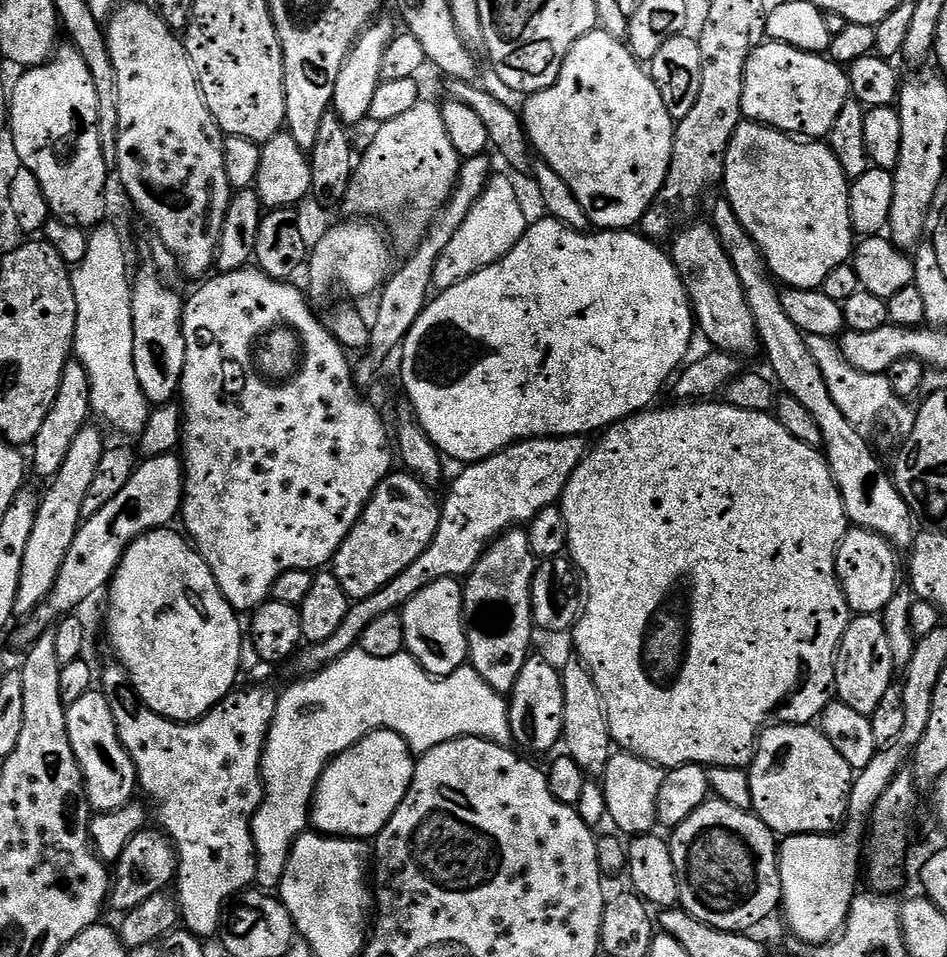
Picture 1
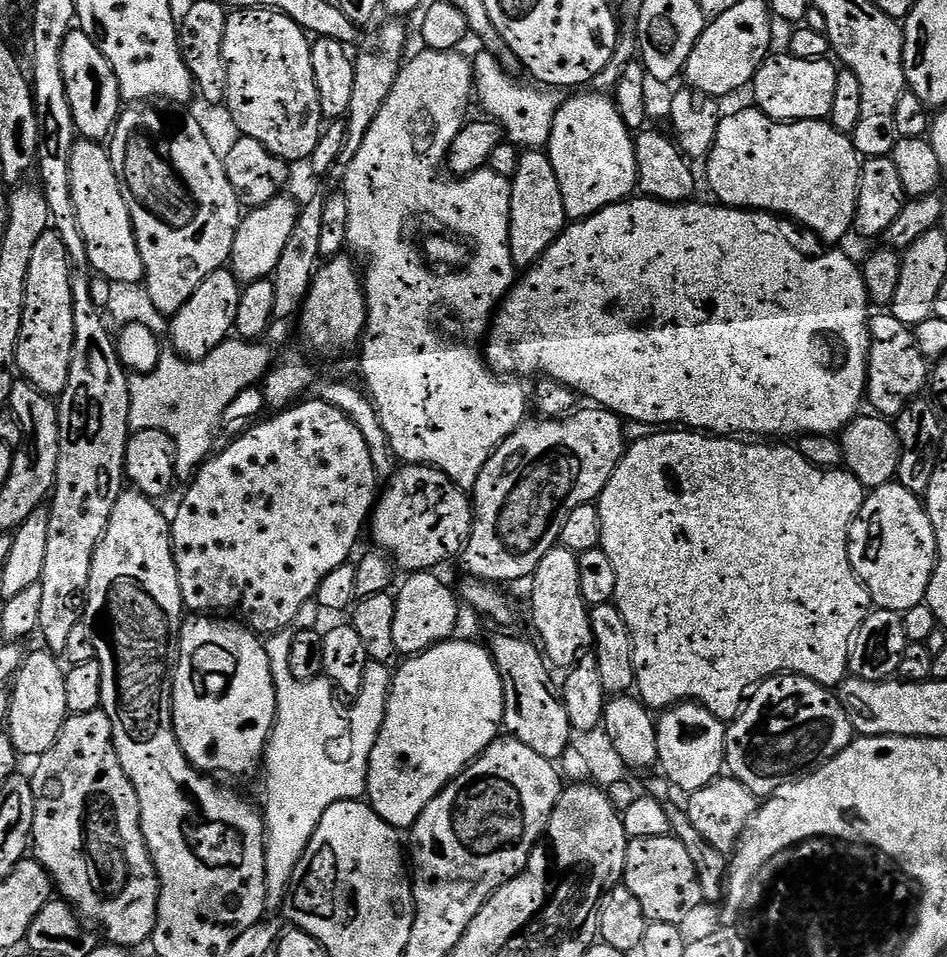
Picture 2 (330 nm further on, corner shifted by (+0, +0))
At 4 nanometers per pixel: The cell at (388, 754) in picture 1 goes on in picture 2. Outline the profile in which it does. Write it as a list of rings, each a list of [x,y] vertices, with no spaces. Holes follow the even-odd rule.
[[[453,638],[444,641],[443,644],[436,644],[433,648],[427,648],[425,652],[403,661],[404,665],[400,669],[395,669],[392,686],[388,690],[388,705],[384,711],[384,721],[380,727],[378,738],[374,742],[374,750],[370,754],[370,762],[368,763],[368,791],[366,793],[367,803],[372,805],[372,809],[384,819],[391,828],[397,830],[411,829],[416,820],[422,814],[422,810],[426,810],[426,806],[430,806],[440,791],[454,778],[458,778],[461,774],[472,765],[478,757],[490,747],[493,742],[501,735],[504,728],[504,687],[502,686],[502,678],[496,669],[496,663],[492,661],[491,651],[487,647],[484,648],[480,644],[471,644],[468,640],[460,640],[461,638]]]

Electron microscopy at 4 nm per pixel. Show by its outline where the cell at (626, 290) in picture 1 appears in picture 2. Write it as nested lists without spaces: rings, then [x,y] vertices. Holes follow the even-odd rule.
[[[651,198],[636,199],[622,200],[592,216],[569,223],[539,260],[519,277],[497,308],[487,333],[488,367],[508,378],[525,378],[541,372],[541,377],[564,384],[581,397],[589,396],[593,405],[607,408],[636,424],[687,426],[705,434],[729,438],[741,434],[748,438],[799,438],[843,433],[848,423],[861,415],[860,403],[865,403],[868,390],[868,349],[872,346],[872,333],[868,330],[870,301],[860,273],[861,265],[857,261],[855,264],[846,253],[836,252],[840,250],[828,250],[825,256],[803,256],[784,237],[781,221],[770,212],[729,208],[716,202],[666,204]]]

